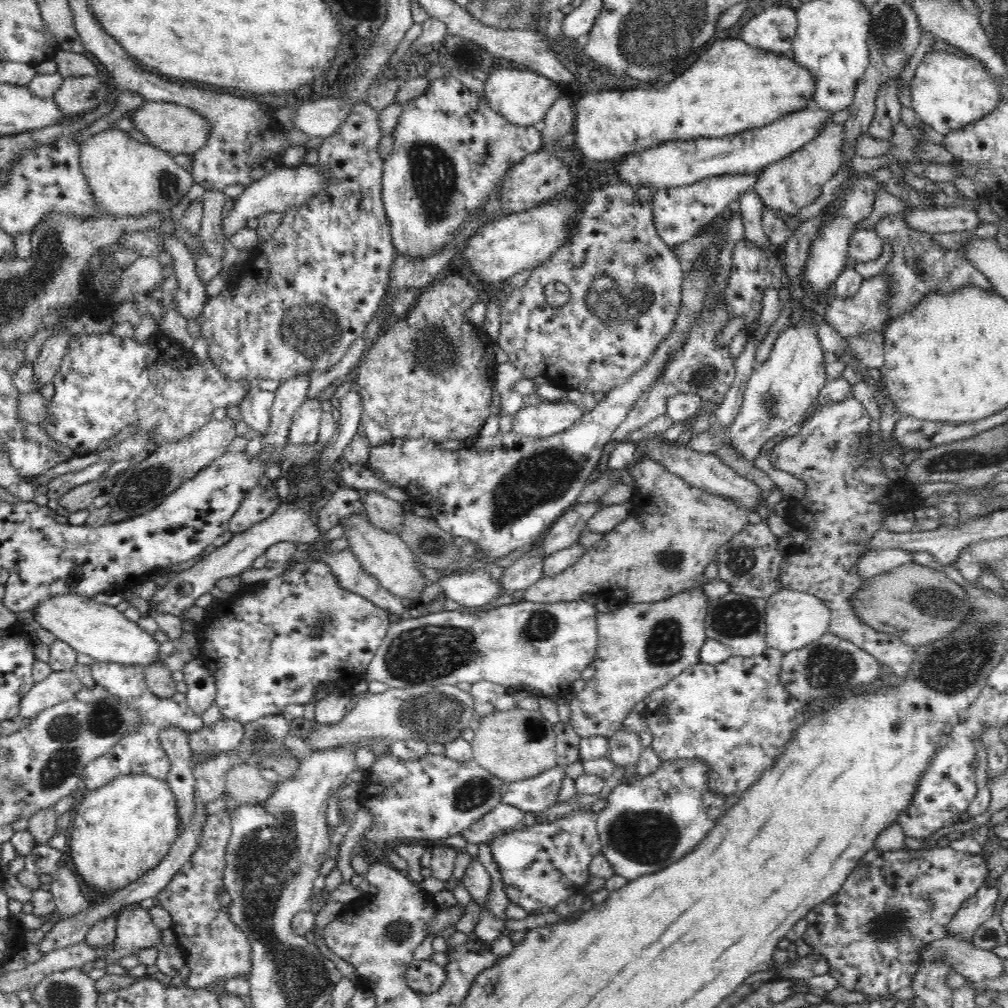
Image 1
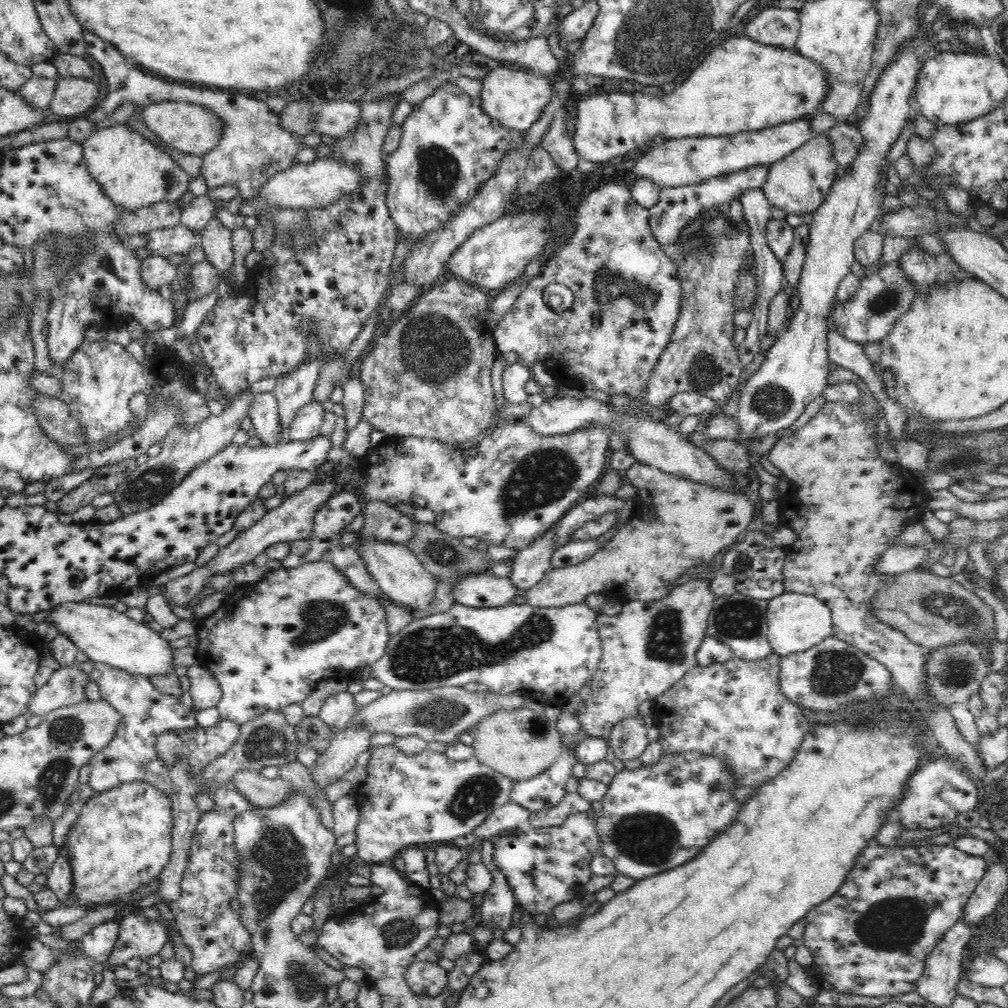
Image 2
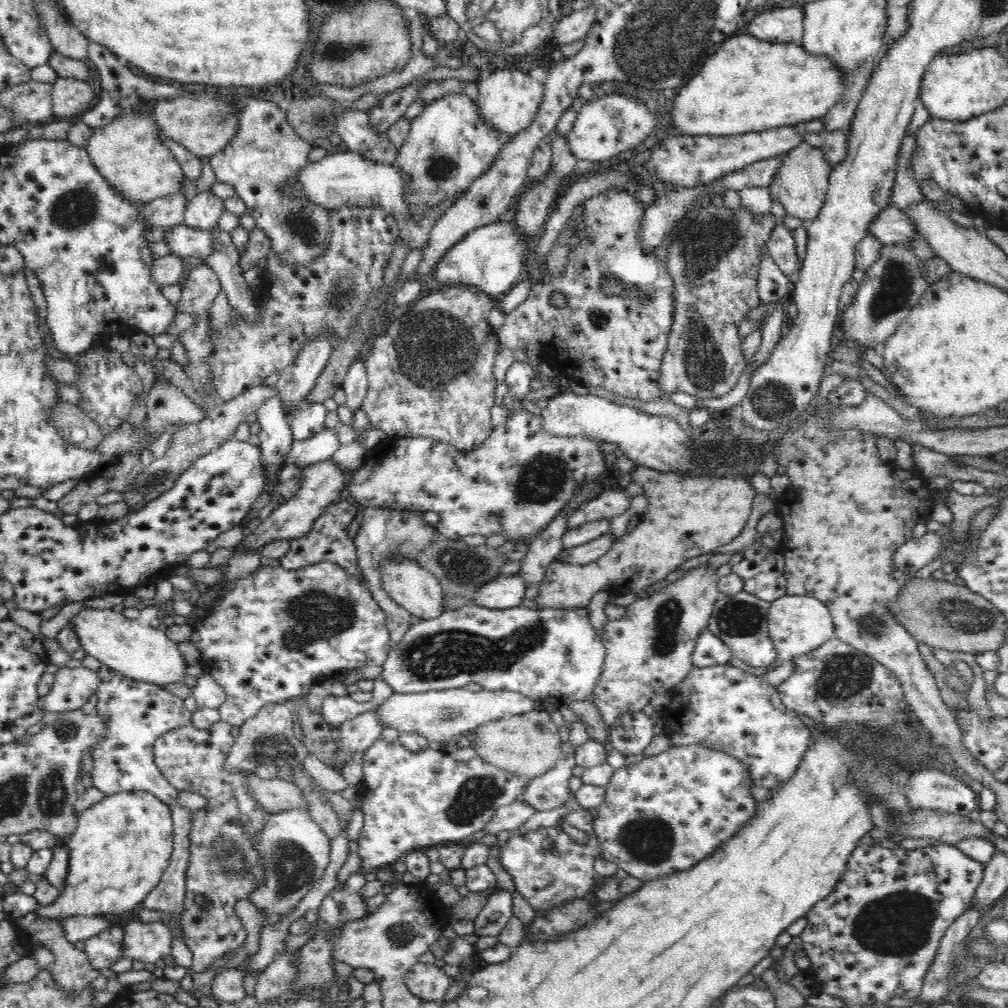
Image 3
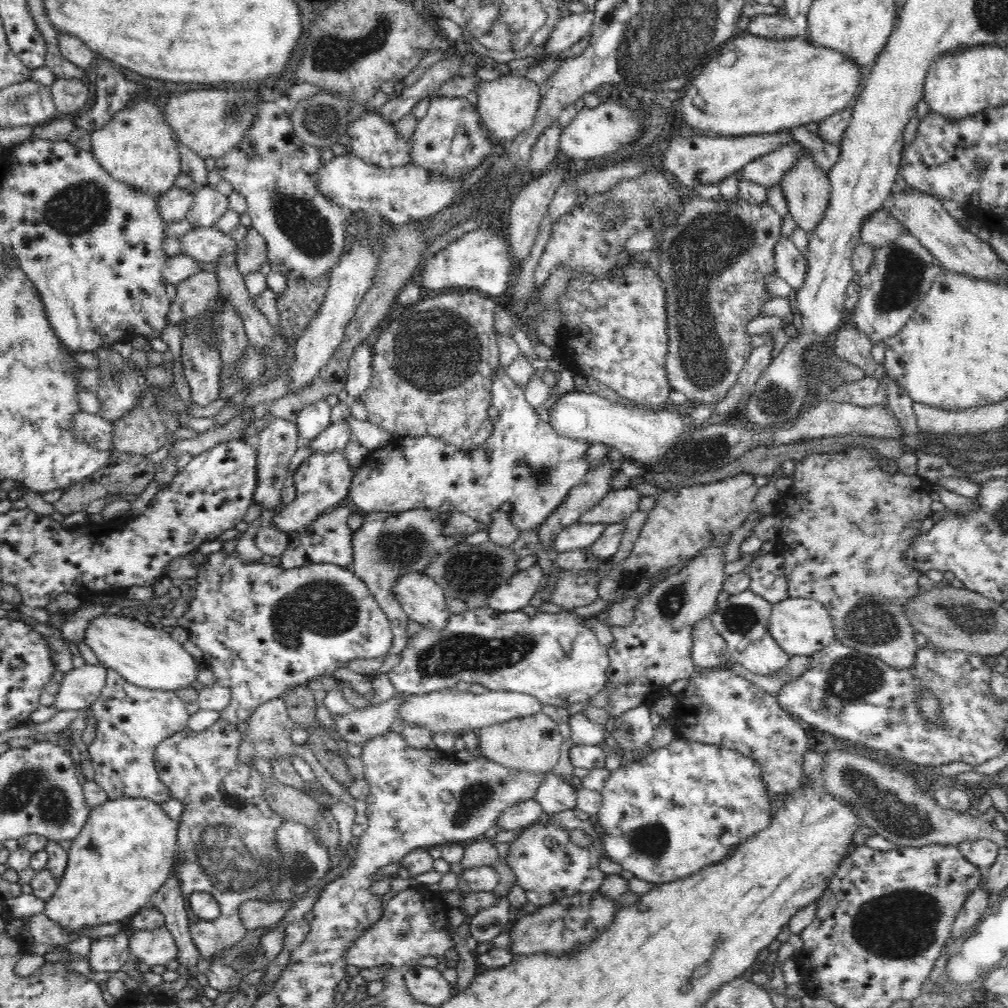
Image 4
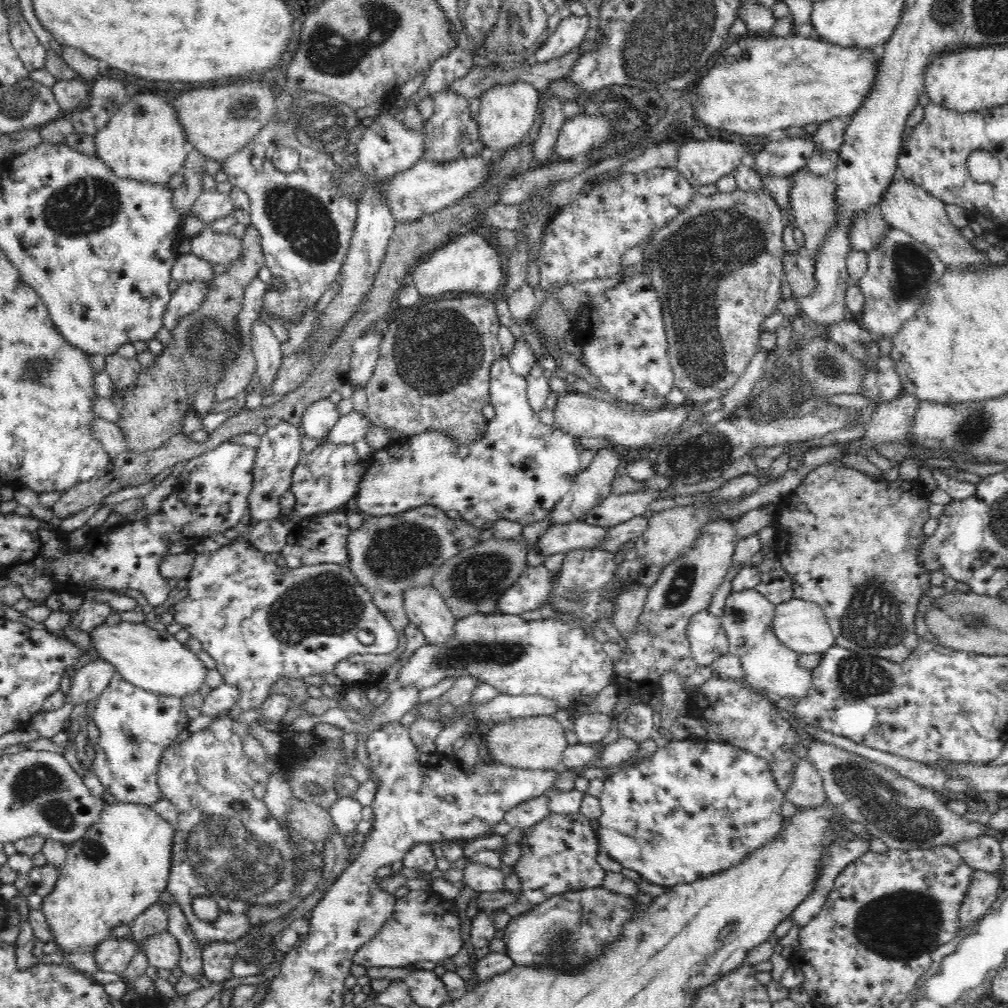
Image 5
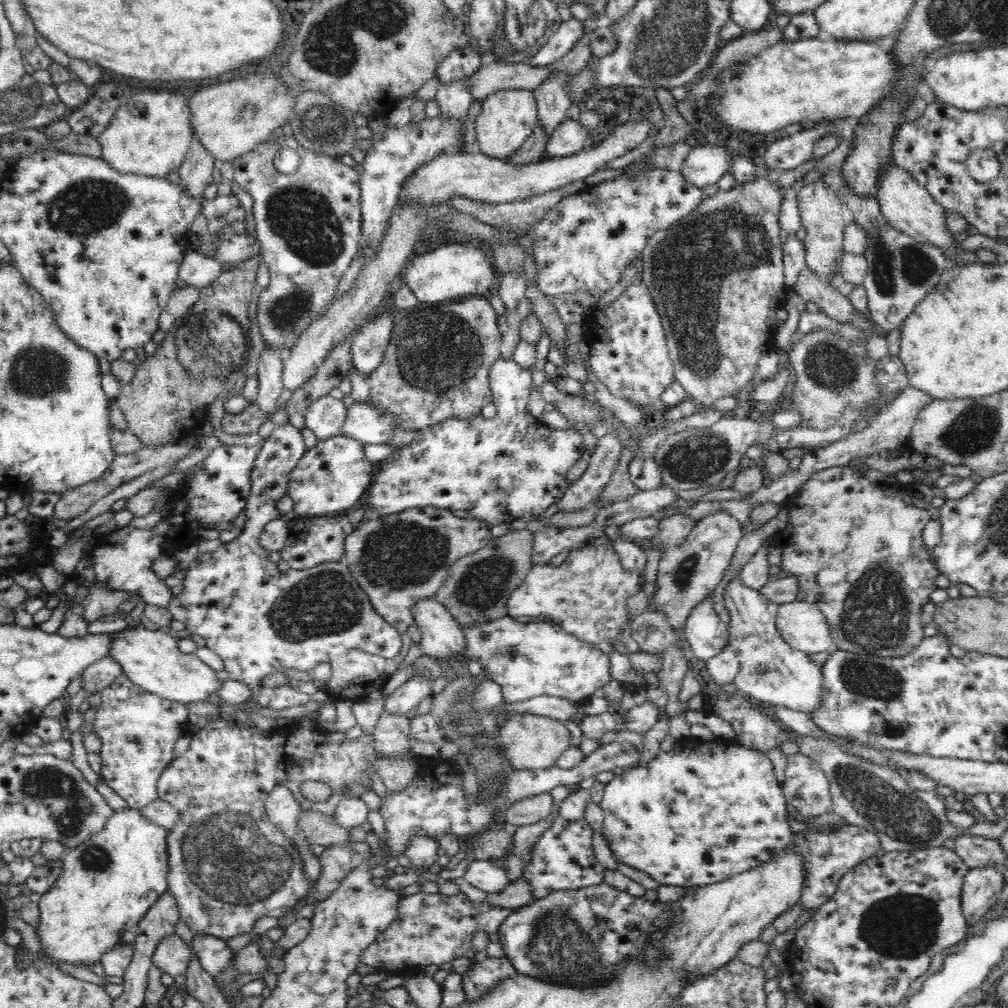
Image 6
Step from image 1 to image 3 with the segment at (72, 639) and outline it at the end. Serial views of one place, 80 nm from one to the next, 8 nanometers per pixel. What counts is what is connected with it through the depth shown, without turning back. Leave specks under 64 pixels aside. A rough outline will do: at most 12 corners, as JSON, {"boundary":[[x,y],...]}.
{"boundary":[[110,608],[71,618],[86,654],[128,679],[183,682],[179,644]]}

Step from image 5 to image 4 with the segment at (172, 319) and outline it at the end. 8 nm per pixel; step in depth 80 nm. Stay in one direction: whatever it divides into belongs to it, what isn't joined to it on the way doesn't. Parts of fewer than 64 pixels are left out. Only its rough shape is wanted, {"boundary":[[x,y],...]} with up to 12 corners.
{"boundary":[[200,270],[180,282],[167,316],[170,326],[205,321],[220,285]]}

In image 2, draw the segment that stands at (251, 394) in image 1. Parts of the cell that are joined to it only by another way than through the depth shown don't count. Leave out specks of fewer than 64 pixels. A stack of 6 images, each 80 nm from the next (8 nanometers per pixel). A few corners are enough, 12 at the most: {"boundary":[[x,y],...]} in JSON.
{"boundary":[[273,392],[257,393],[248,410],[264,446],[283,442],[278,401]]}

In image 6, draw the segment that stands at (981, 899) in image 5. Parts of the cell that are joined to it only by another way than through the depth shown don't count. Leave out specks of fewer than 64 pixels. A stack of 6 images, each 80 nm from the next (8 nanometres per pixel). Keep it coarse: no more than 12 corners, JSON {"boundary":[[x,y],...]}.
{"boundary":[[992,866],[963,878],[971,926],[997,904],[1005,878]]}

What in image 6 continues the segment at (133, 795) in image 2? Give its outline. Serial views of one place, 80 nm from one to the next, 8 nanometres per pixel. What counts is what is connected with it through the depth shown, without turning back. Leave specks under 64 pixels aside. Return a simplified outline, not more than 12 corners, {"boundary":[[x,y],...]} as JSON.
{"boundary":[[135,808],[62,854],[40,957],[92,968],[168,889]]}

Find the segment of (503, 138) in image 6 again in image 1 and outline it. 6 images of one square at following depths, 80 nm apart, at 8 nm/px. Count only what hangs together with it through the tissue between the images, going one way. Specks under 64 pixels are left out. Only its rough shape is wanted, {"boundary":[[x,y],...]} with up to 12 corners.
{"boundary":[[534,71],[491,72],[488,106],[508,122],[535,126],[560,93]]}

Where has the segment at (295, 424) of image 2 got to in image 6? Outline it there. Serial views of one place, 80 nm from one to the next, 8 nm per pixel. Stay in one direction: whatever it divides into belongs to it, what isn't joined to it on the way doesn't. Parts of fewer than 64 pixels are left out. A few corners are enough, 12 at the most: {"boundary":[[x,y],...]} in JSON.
{"boundary":[[323,396],[306,410],[305,427],[318,440],[341,434],[348,407]]}

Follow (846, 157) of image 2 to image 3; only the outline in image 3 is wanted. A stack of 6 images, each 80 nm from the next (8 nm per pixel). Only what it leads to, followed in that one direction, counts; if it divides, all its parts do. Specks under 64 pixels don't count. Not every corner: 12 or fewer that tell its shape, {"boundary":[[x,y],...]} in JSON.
{"boundary":[[849,126],[836,132],[804,131],[833,166],[846,160]]}

